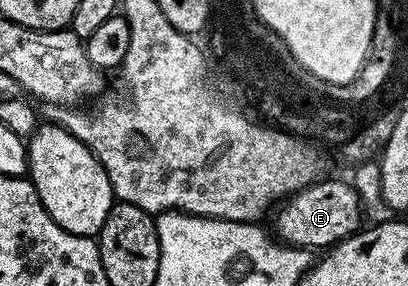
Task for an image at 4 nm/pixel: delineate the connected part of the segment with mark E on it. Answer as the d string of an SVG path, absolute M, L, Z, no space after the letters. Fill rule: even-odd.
M324 179L302 189L280 204L274 214L276 236L296 248L320 249L338 244L359 231L363 220L362 201L350 182Z

